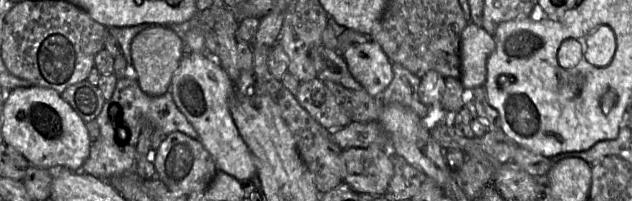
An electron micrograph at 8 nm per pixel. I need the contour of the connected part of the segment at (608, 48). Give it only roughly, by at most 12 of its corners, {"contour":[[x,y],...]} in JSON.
{"contour":[[608,25],[586,36],[586,60],[608,66],[616,38]]}

